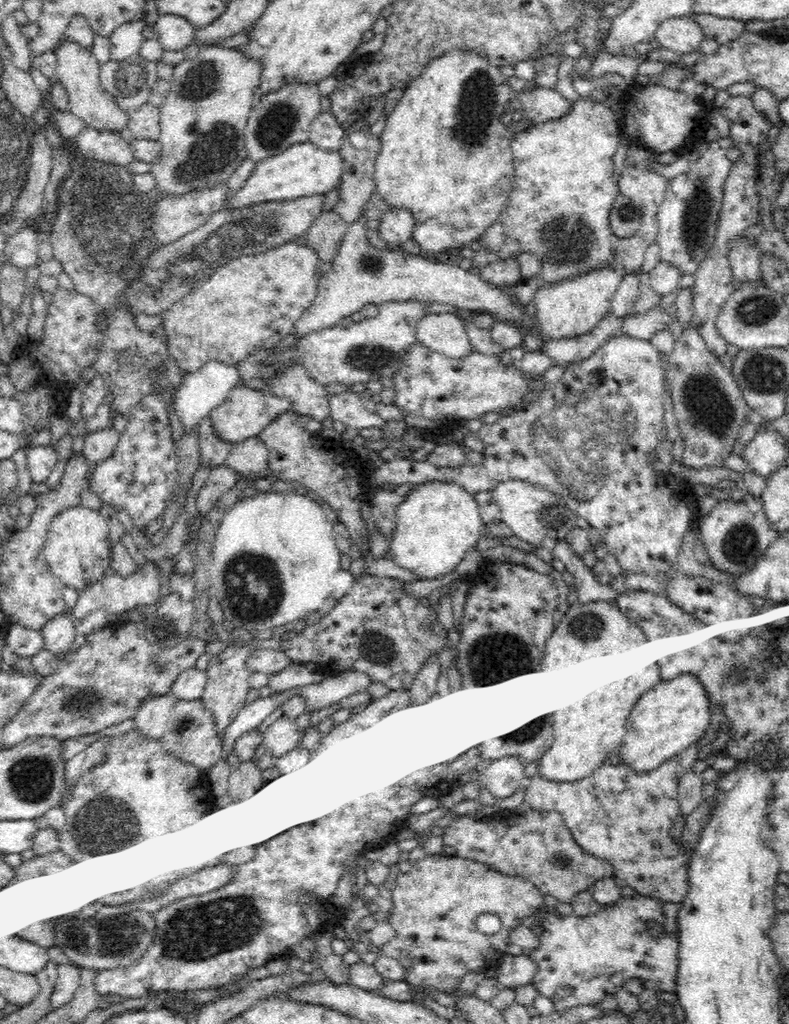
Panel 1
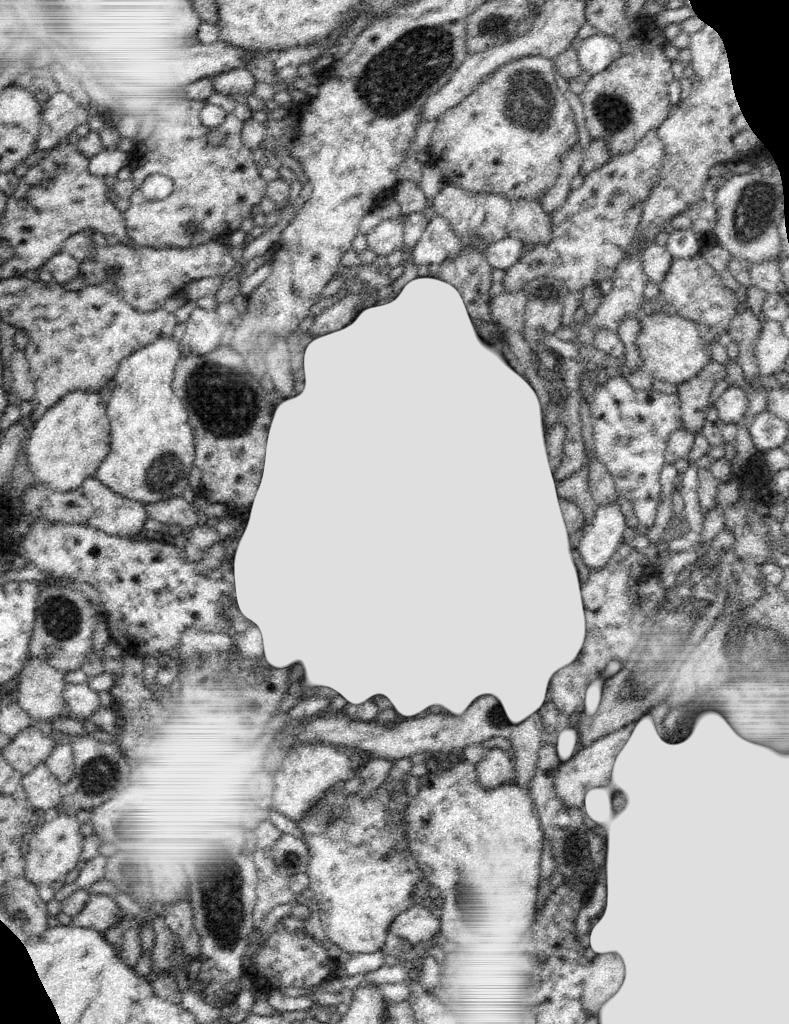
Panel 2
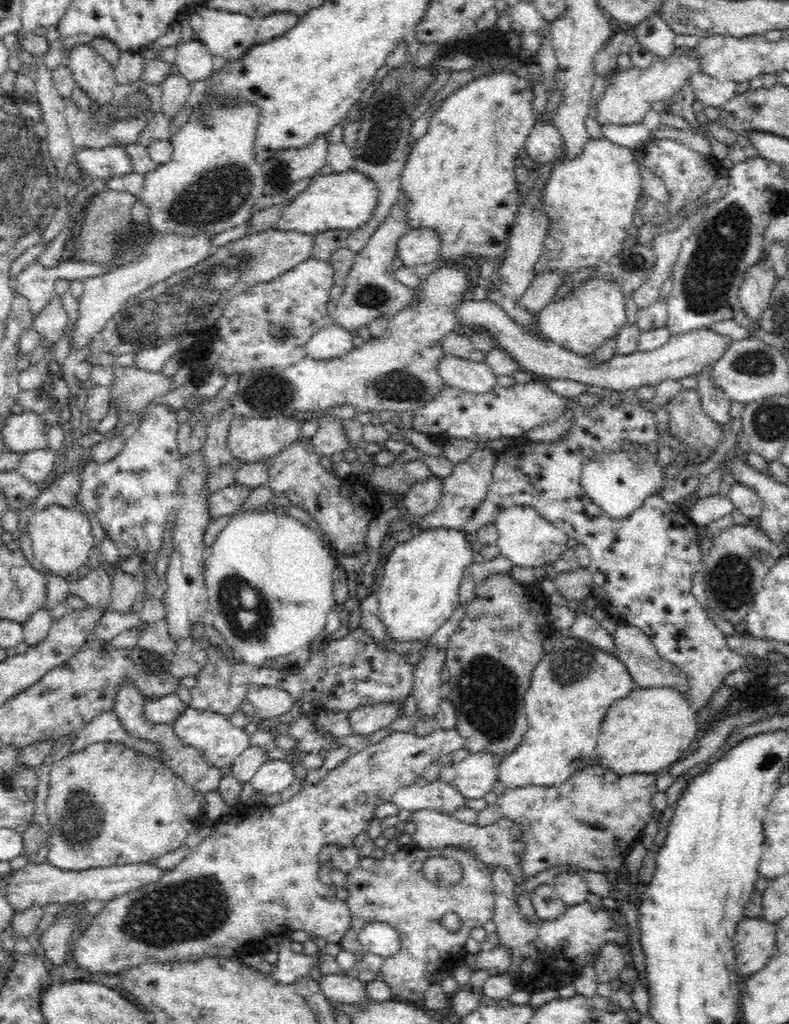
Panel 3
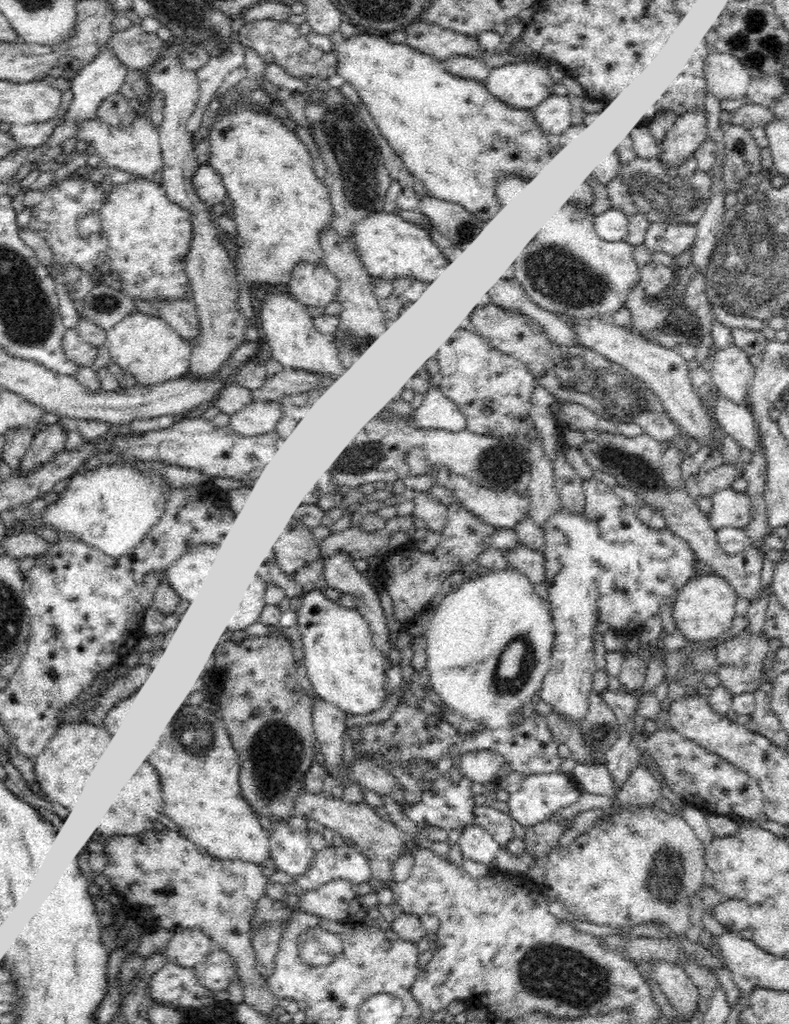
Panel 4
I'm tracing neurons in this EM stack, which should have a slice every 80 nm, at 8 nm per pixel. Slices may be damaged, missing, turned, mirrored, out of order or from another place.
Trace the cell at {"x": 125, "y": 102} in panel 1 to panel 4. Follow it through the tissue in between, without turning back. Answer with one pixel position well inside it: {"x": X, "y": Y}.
{"x": 666, "y": 200}

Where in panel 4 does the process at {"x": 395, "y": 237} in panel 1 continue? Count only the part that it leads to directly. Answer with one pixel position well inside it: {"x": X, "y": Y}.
{"x": 313, "y": 286}

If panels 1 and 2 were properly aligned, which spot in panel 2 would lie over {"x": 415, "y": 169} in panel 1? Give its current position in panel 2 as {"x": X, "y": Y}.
{"x": 500, "y": 819}

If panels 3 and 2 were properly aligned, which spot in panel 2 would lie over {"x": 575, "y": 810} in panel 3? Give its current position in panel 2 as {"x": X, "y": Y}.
{"x": 98, "y": 342}

